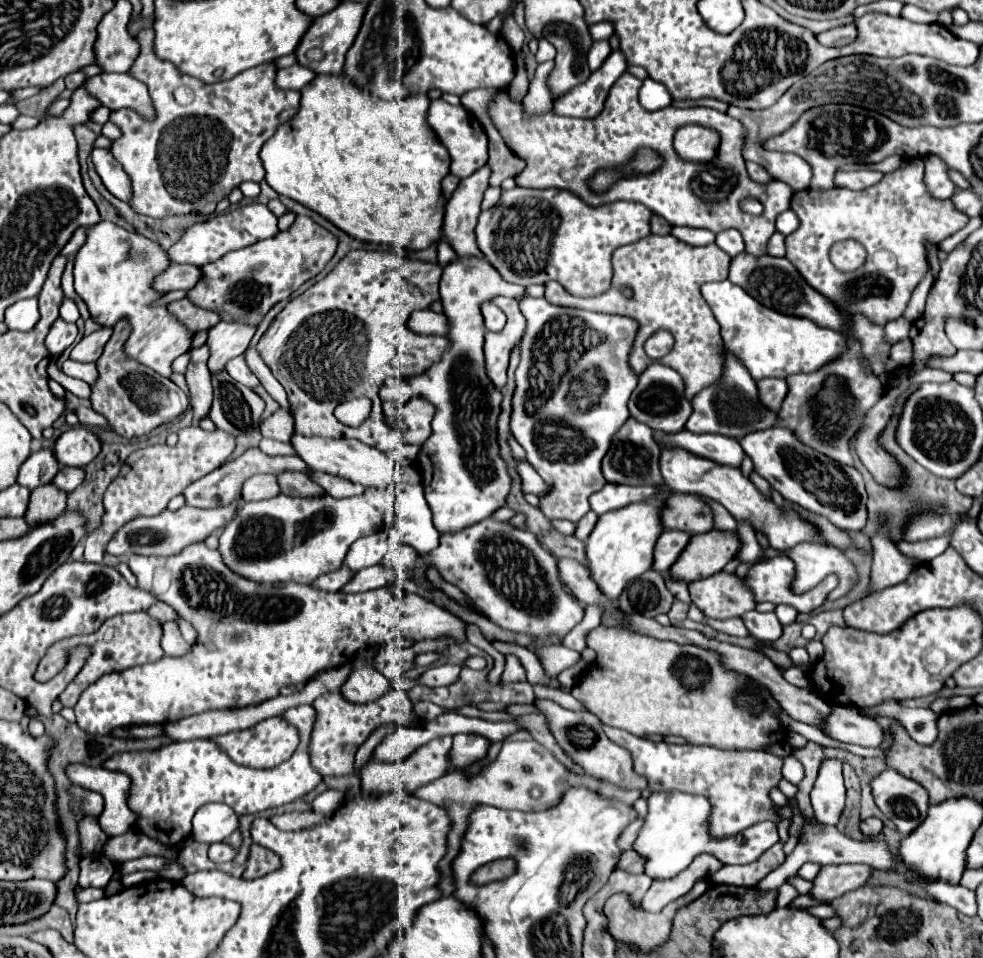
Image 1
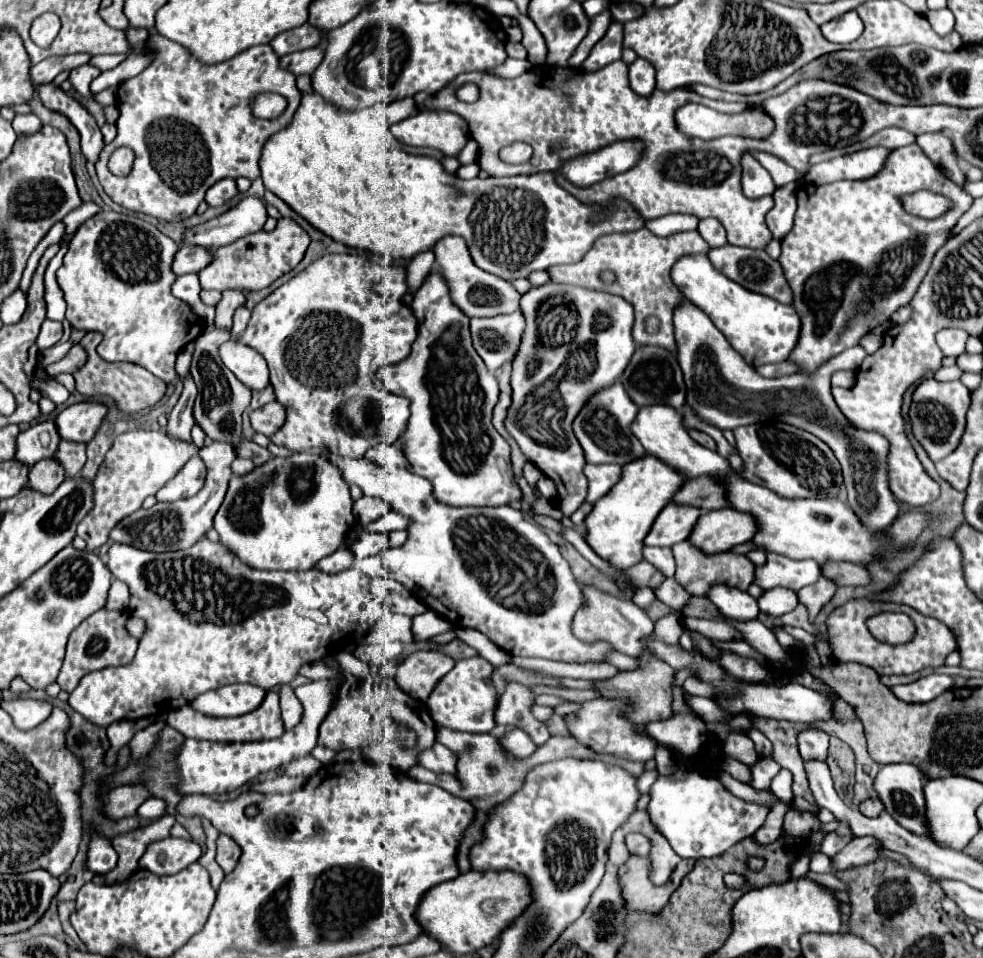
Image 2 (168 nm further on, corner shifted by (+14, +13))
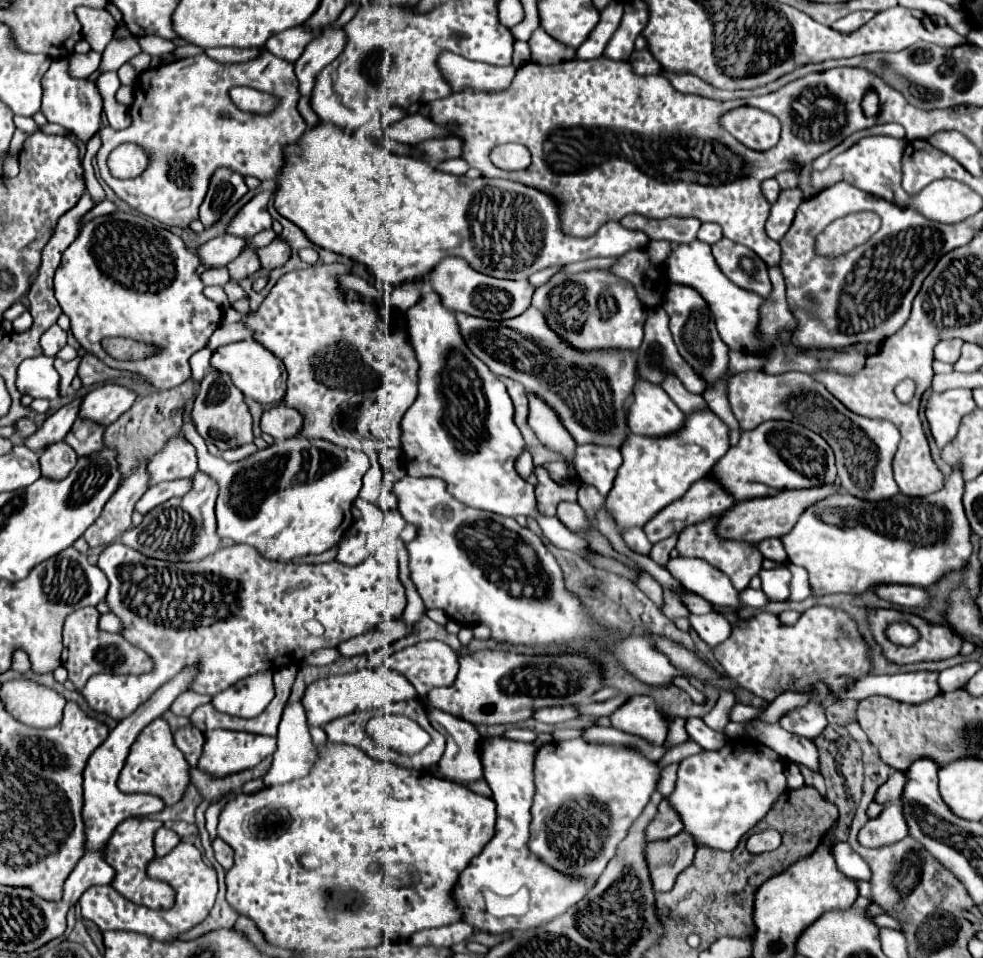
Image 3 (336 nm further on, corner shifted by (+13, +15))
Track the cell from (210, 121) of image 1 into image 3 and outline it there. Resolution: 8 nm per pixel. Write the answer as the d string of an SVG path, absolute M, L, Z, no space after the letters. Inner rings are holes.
M263 51L253 61L247 63L235 63L235 65L223 65L207 57L205 53L195 55L195 57L185 57L167 65L159 65L157 69L149 69L137 77L135 83L135 101L129 109L131 113L131 127L123 131L115 131L111 127L101 129L101 139L103 145L97 153L97 165L101 169L103 181L133 209L139 213L153 217L161 221L167 227L189 227L191 221L199 219L199 207L203 203L203 197L207 193L209 177L213 175L215 169L227 167L243 177L253 175L261 181L265 179L277 179L279 169L285 163L285 147L291 143L297 143L301 135L307 129L307 123L297 111L297 101L299 101L299 89L297 89L297 77L293 71L293 65L287 61L281 61L279 57L273 57L269 51ZM231 87L251 87L263 93L269 93L277 97L277 105L269 115L249 115L247 111L241 111L229 97ZM121 143L137 143L143 149L151 153L151 165L147 171L137 177L137 179L115 179L111 177L107 169L107 157L109 153L119 147Z

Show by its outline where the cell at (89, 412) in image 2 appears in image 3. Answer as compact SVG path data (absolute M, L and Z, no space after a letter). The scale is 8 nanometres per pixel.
M113 383L99 385L85 395L79 417L97 421L101 425L111 425L125 411L133 407L135 399L137 399L137 393L129 387L113 385Z

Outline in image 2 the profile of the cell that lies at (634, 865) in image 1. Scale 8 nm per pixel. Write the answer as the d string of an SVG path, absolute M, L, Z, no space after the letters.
M630 833L626 835L626 847L630 851L630 855L648 855L648 839L644 839L644 835L638 833Z

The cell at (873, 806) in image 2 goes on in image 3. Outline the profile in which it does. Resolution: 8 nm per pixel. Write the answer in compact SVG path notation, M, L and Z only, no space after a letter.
M895 771L895 773L887 779L887 783L881 785L881 789L877 791L875 801L877 801L877 803L883 803L883 805L889 803L889 801L897 801L897 799L903 795L905 783L907 783L905 771Z

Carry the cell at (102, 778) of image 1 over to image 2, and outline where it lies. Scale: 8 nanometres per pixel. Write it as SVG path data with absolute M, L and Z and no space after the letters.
M147 717L134 721L122 720L110 724L106 729L106 734L111 745L105 755L106 765L115 765L120 748L127 745L137 731L144 729L151 722L152 719Z

